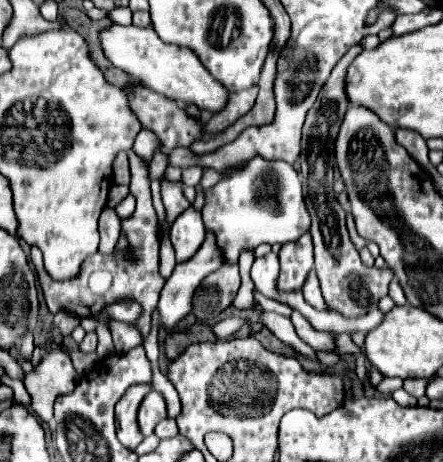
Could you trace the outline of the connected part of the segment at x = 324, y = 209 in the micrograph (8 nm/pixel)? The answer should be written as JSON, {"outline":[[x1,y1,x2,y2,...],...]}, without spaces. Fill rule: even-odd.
{"outline":[[361,43,353,45,347,55,335,65,331,77,323,85,315,105,307,113,305,125,303,125,303,147,301,147,301,183,303,183,303,195,307,209,311,213,311,237,315,245,315,269,321,281,323,299,327,303,329,311,337,311,343,317,361,317,369,311,377,309,379,299,387,295,389,283,393,279,393,271,389,267,377,269,367,267,359,251,349,239,347,227,345,227,345,211,339,205,335,191,333,191,333,169,335,169,335,139,339,133,339,125,343,121,345,111,349,109,349,99,345,93,345,77,347,69,353,63,353,59,363,51]]}

